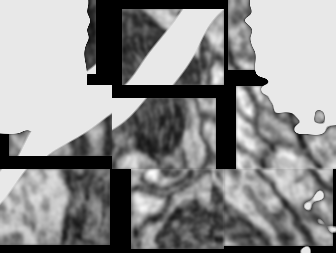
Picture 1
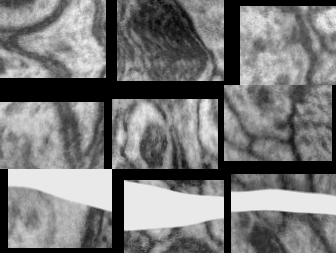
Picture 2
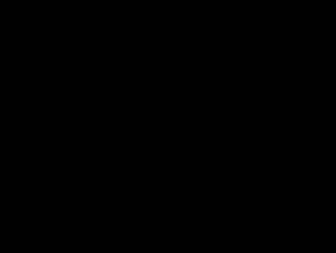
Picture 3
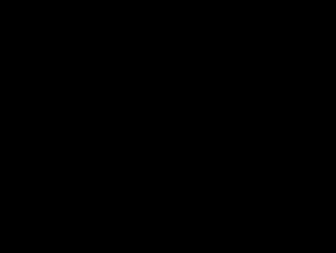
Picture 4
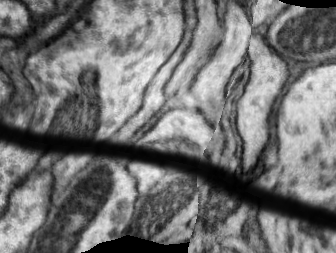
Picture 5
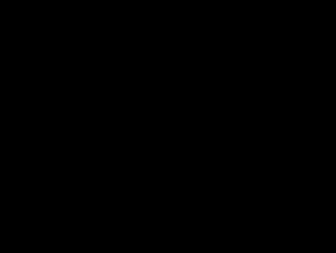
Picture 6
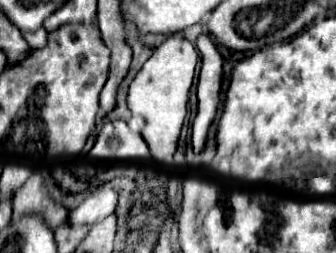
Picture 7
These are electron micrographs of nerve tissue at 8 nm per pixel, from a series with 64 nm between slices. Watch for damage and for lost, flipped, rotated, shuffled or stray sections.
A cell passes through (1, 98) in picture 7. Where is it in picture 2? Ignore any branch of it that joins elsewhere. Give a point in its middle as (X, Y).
(247, 20)

